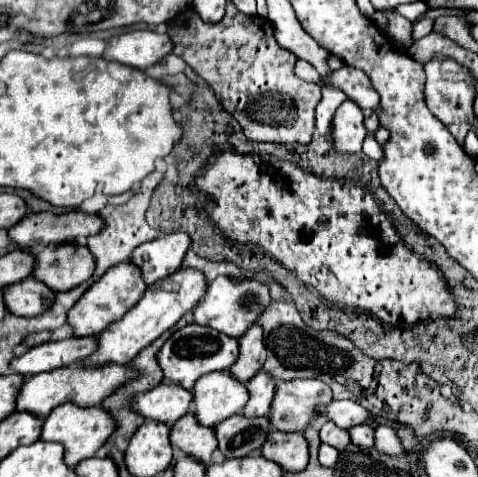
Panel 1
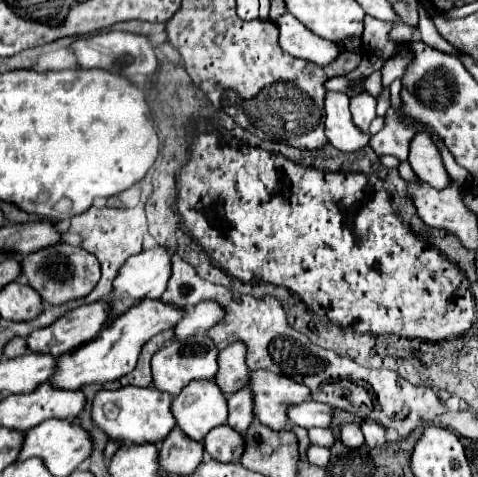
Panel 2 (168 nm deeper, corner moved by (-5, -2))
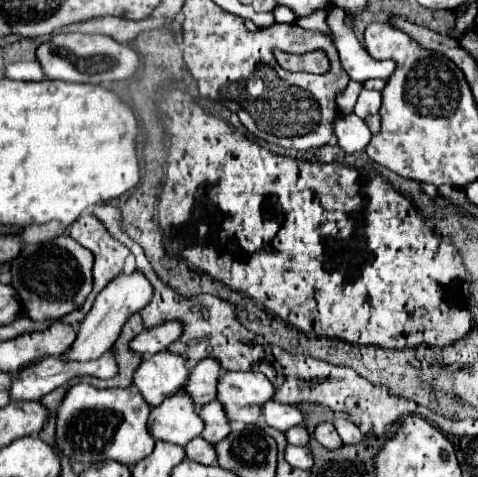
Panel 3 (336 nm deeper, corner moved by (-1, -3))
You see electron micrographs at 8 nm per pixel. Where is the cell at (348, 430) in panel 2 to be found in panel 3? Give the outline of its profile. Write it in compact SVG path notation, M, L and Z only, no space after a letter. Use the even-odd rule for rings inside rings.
M322 422L314 428L314 438L324 446L324 448L338 448L342 446L340 442L340 436L336 434L334 426L330 422Z

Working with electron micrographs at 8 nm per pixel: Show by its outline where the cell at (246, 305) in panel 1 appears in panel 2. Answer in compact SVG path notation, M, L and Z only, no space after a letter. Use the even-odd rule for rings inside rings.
M200 301L198 305L190 307L184 315L184 319L180 321L180 325L176 325L176 339L180 337L192 337L192 335L200 335L200 333L208 333L216 323L220 323L226 315L226 309L218 303L218 301Z

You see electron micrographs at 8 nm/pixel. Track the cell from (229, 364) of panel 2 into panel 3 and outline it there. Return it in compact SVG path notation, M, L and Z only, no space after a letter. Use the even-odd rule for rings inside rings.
M204 358L192 368L182 390L194 400L196 408L202 408L204 404L216 400L218 376L220 376L220 364L214 358Z

